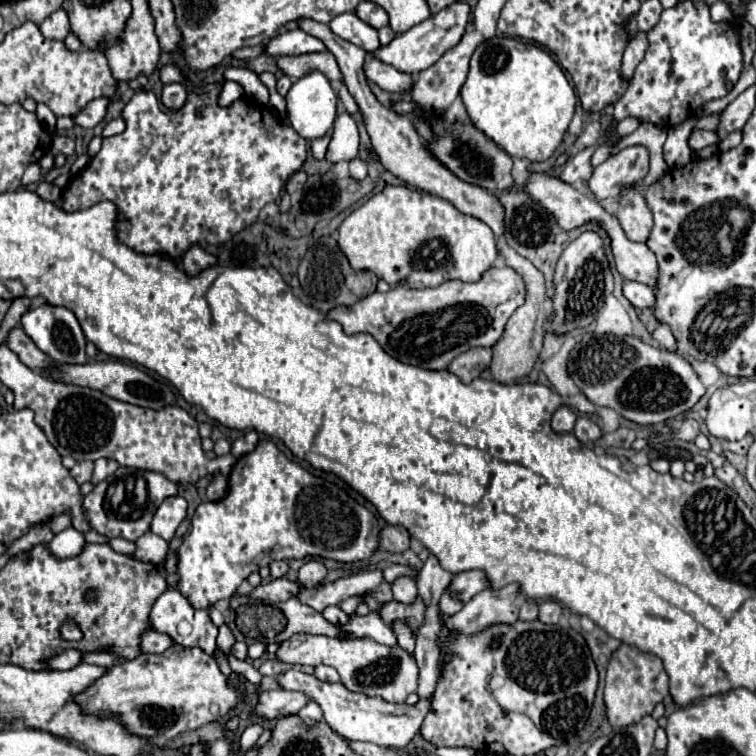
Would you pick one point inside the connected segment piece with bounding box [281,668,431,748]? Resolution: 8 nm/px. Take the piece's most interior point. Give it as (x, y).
(356, 717)

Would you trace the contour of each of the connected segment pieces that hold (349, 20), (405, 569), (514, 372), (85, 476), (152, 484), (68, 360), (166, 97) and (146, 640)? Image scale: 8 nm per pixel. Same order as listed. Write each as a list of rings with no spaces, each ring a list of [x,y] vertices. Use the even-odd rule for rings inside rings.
[[[353,12],[339,14],[329,26],[331,26],[333,32],[337,32],[339,38],[353,42],[355,46],[359,46],[367,52],[373,52],[375,48],[381,46],[379,38],[377,38],[377,30],[367,26],[365,22],[361,22]]]
[[[389,566],[389,568],[385,568],[383,570],[383,576],[385,576],[385,580],[391,584],[397,576],[403,576],[403,574],[417,574],[413,568],[409,568],[409,566]]]
[[[499,242],[497,244],[497,250],[499,250],[499,256],[503,258],[503,262],[511,268],[515,268],[525,284],[527,284],[527,298],[525,298],[525,304],[521,308],[515,310],[515,314],[509,318],[507,326],[505,326],[505,332],[503,332],[503,338],[493,346],[493,362],[491,362],[491,378],[495,382],[501,382],[501,384],[511,384],[511,382],[517,382],[521,378],[525,378],[537,358],[539,358],[539,352],[541,352],[541,346],[543,346],[543,338],[545,338],[545,324],[547,324],[547,310],[545,310],[545,280],[543,280],[543,274],[523,256],[519,256],[507,242]]]
[[[77,462],[71,470],[71,476],[73,476],[73,480],[77,482],[77,484],[83,484],[83,482],[89,482],[89,478],[91,478],[91,472],[93,472],[93,462]]]
[[[119,468],[113,476],[105,478],[99,482],[85,498],[83,498],[83,510],[85,510],[85,520],[93,530],[107,538],[125,538],[135,542],[139,536],[149,532],[151,518],[155,514],[155,508],[167,498],[167,496],[177,496],[179,488],[175,482],[167,480],[159,472],[147,472],[147,470],[133,470],[133,468]],[[145,480],[147,486],[147,500],[145,502],[135,502],[139,496],[137,484]]]
[[[37,306],[29,308],[23,318],[21,326],[27,332],[27,336],[37,344],[39,350],[43,350],[47,356],[51,356],[55,362],[61,364],[87,364],[87,354],[85,354],[85,334],[75,318],[75,314],[63,306]]]
[[[173,82],[173,84],[167,84],[167,86],[163,88],[161,102],[163,102],[167,108],[179,110],[179,108],[183,108],[185,100],[187,100],[187,88],[185,88],[183,84]]]
[[[147,630],[141,634],[141,652],[145,654],[161,654],[171,646],[171,638],[165,634],[157,634],[153,630]]]

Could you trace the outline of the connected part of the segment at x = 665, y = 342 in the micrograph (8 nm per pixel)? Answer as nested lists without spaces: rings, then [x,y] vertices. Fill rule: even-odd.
[[[659,324],[659,326],[657,326],[657,330],[653,332],[653,338],[659,342],[659,346],[661,346],[661,348],[671,350],[671,348],[675,346],[675,338],[673,338],[673,334],[671,334],[669,326],[665,326],[665,324]]]

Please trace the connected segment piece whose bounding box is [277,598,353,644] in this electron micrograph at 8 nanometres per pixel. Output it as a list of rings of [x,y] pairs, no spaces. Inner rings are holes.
[[[297,598],[281,602],[281,604],[277,604],[277,608],[281,608],[283,614],[287,616],[287,626],[279,634],[279,644],[289,640],[293,634],[301,634],[301,632],[303,634],[335,636],[335,638],[353,638],[351,634],[343,632],[343,628],[339,624],[327,622],[319,612],[315,612],[313,608],[301,604]]]

